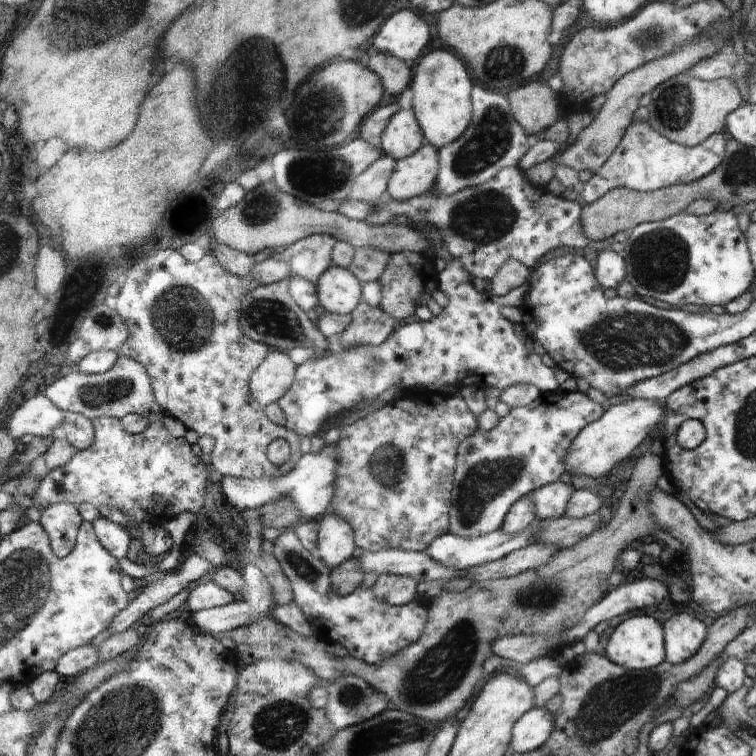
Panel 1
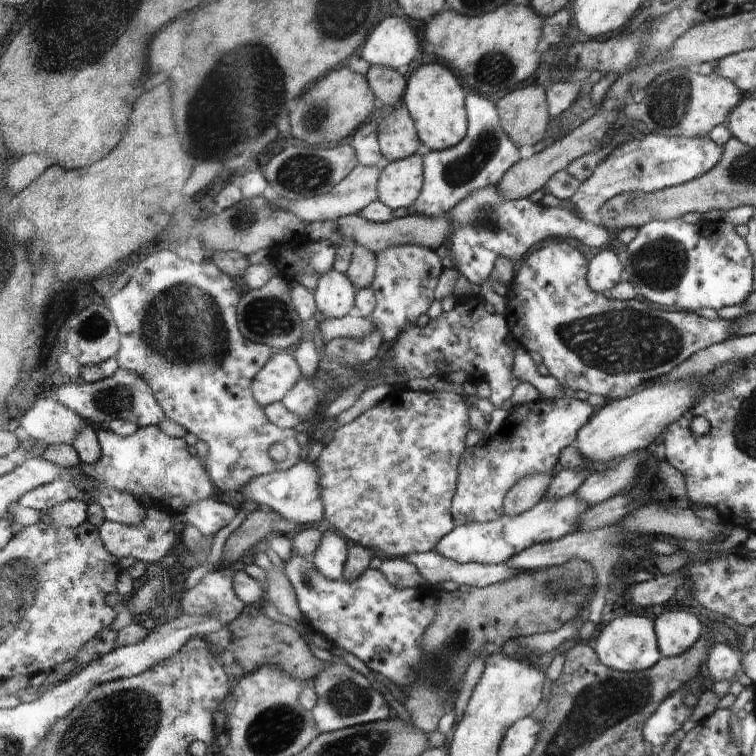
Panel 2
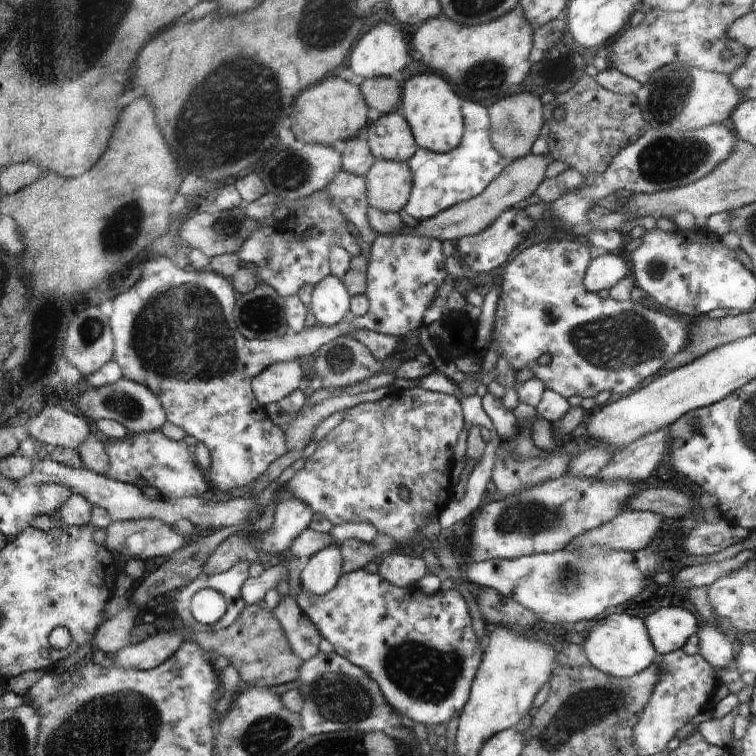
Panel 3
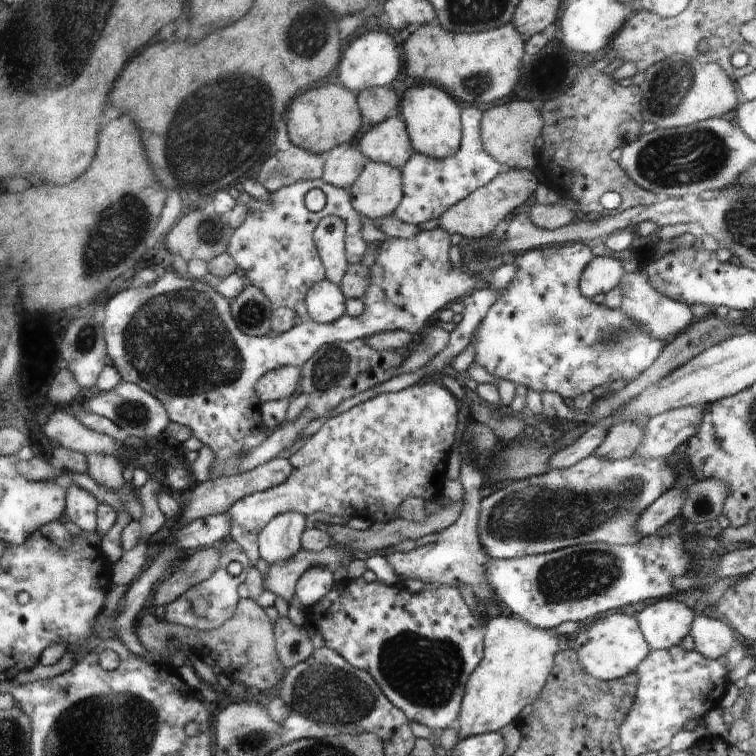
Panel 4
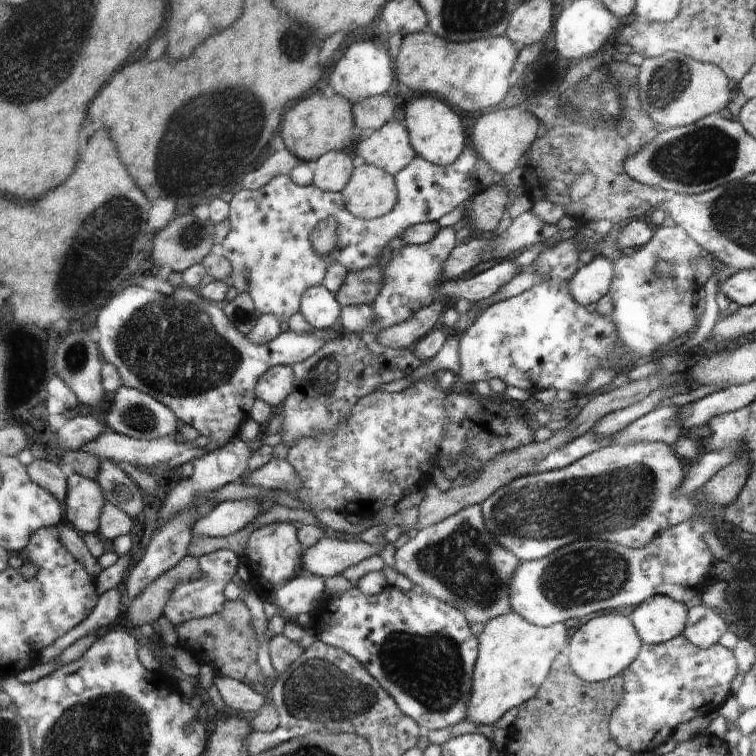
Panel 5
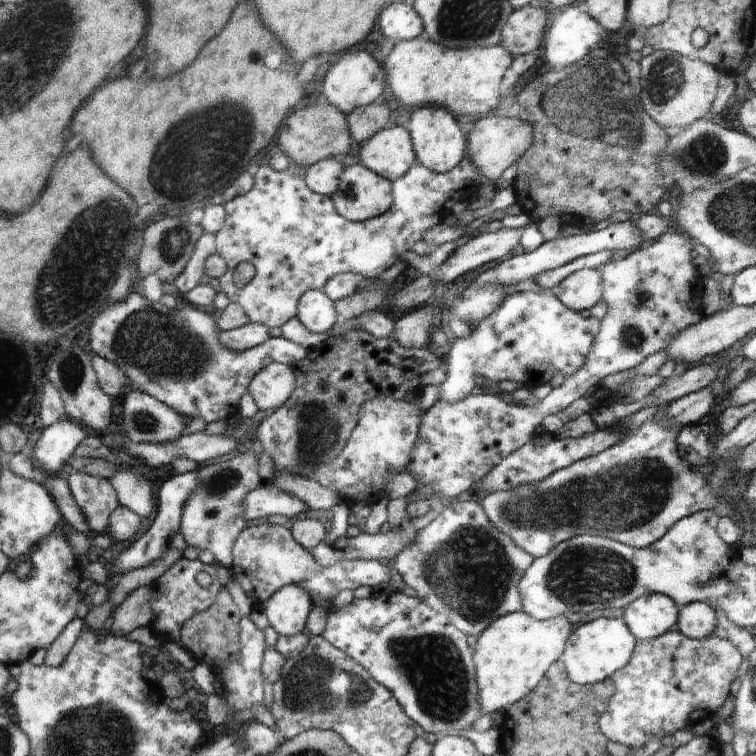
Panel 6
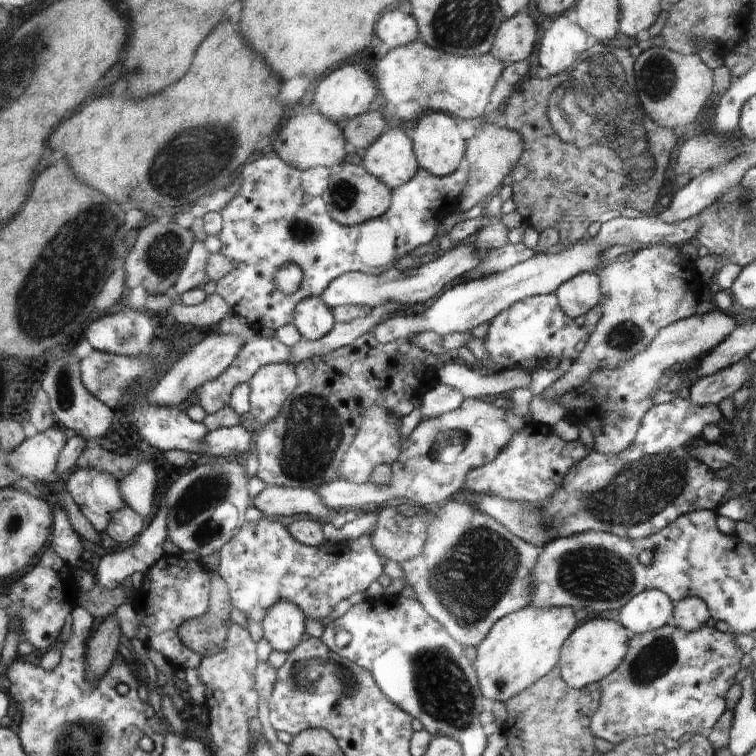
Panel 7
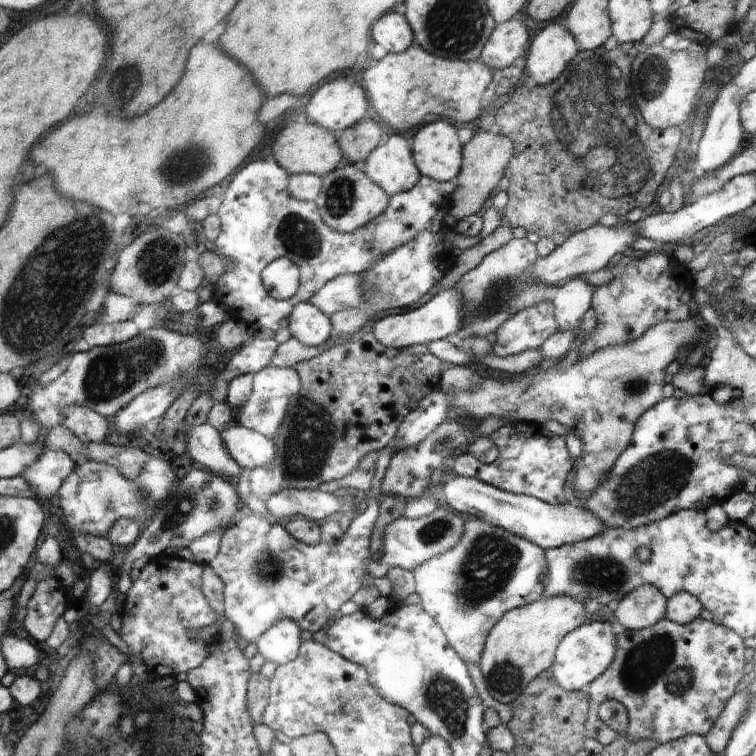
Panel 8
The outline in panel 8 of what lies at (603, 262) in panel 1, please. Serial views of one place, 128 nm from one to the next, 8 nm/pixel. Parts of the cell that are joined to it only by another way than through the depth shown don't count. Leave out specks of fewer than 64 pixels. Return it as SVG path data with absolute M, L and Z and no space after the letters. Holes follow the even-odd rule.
M584 278L569 279L552 291L551 301L558 332L573 331L580 333L580 326L586 310L593 307L595 287Z

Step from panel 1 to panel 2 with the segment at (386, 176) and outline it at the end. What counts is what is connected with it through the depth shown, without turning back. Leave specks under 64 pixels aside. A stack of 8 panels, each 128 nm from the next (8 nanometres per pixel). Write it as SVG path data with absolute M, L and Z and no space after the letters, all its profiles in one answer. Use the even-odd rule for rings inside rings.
M359 165L352 170L334 189L324 195L319 195L302 201L288 201L280 197L277 200L271 200L277 207L286 209L293 213L295 217L303 222L321 222L337 221L340 218L349 215L359 215L359 211L364 209L368 204L375 202L379 198L377 185L383 168L378 166Z

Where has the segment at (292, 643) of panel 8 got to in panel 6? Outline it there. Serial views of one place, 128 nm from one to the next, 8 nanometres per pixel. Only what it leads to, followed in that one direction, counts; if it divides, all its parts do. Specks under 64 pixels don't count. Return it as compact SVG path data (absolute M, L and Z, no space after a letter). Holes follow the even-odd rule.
M286 586L270 599L264 602L262 609L266 612L269 626L272 627L279 636L295 636L302 633L305 625L308 623L309 613L313 611L314 601L310 598L310 594L300 588L300 586Z

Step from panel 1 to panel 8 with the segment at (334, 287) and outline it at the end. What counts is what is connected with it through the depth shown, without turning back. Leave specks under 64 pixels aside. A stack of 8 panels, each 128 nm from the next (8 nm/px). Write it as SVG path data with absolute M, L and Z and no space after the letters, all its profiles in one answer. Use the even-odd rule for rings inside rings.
M302 302L293 309L289 317L288 330L300 344L318 348L330 340L333 324L314 304Z

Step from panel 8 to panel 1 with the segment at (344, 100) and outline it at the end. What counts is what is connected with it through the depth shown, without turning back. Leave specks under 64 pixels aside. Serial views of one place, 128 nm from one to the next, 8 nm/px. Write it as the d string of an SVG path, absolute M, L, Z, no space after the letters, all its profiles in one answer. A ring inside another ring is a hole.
M400 10L394 16L390 16L388 24L382 26L382 30L378 32L378 36L374 38L374 48L383 53L390 53L392 56L403 60L416 60L420 56L420 52L426 48L430 40L430 28L428 24L412 10Z

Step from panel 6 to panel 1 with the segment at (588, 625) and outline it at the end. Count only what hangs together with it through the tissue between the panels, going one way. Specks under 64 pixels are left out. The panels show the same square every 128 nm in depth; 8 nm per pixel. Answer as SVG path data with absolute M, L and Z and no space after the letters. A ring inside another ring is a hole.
M634 616L620 622L608 640L604 656L627 669L658 667L666 659L665 632L650 616Z

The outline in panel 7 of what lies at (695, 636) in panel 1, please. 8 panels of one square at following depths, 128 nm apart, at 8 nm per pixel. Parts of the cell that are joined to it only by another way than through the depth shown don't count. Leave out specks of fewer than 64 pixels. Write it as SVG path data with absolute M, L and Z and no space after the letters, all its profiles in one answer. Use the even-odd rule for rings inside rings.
M647 589L618 610L618 622L635 635L666 625L672 616L672 598L657 589Z

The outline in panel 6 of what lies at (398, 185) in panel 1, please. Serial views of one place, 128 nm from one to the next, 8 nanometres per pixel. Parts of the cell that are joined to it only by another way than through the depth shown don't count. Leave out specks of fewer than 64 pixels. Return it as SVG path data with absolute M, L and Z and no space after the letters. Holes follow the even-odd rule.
M356 164L346 166L340 174L338 188L330 195L337 213L350 222L366 222L375 217L385 215L393 207L393 184L386 177L378 176L376 172Z

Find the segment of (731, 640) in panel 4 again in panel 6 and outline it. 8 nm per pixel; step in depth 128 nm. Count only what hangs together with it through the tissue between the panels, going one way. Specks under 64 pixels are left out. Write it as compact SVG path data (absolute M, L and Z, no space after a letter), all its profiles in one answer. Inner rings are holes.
M695 601L682 606L678 630L691 640L706 638L713 634L717 620L715 610L708 603Z

